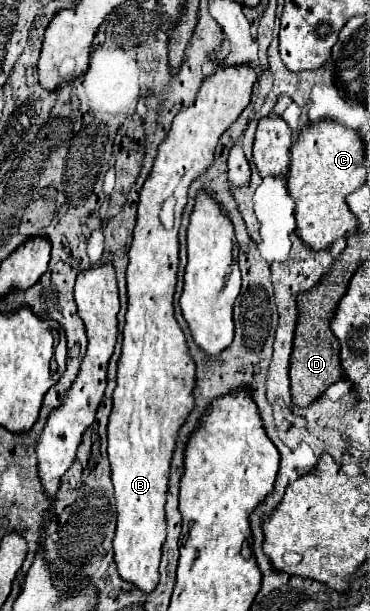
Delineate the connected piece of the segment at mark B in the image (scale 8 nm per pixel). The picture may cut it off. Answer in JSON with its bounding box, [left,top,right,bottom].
[108,64,256,594]

